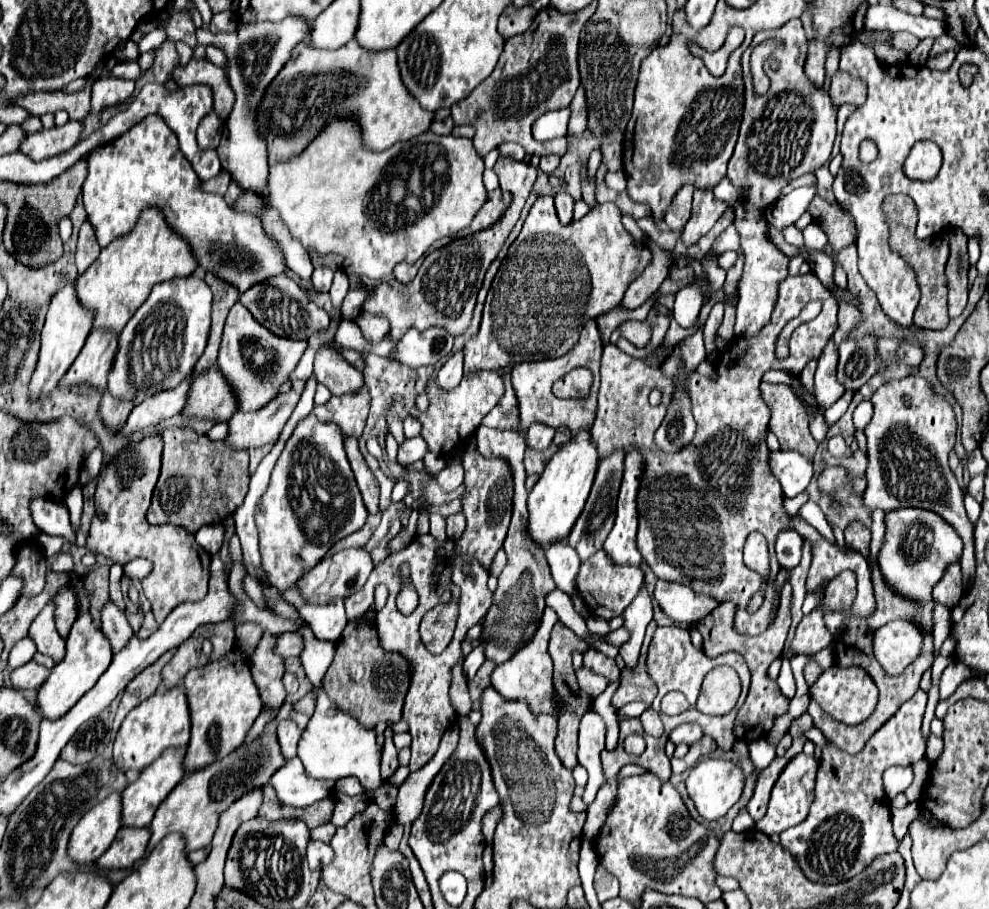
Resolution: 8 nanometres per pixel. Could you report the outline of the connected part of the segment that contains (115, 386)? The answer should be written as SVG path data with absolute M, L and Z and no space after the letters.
M175 277L153 287L149 299L119 333L119 347L107 377L107 391L133 405L187 381L205 351L211 323L211 289L199 277Z

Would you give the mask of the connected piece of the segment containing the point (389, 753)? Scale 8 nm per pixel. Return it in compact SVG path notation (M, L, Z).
M387 729L383 735L385 735L385 745L381 755L381 775L383 779L387 779L399 767L399 763L397 763L397 747L393 743L393 731Z

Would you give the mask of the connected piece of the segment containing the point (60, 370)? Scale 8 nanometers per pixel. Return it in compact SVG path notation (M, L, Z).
M73 285L63 287L49 305L47 311L47 319L41 331L41 349L39 349L39 359L37 359L37 367L33 371L31 383L29 383L29 399L31 401L39 401L45 399L59 383L59 379L67 373L67 369L71 367L71 363L77 359L89 331L91 331L91 311L83 309L75 297L75 289Z

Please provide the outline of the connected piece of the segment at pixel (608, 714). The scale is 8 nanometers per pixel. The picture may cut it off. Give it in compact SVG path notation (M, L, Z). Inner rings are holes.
M621 679L615 683L610 683L606 690L594 699L592 704L593 711L598 713L606 723L607 733L605 746L609 751L615 749L619 738L617 710L612 706L611 699L620 683Z

